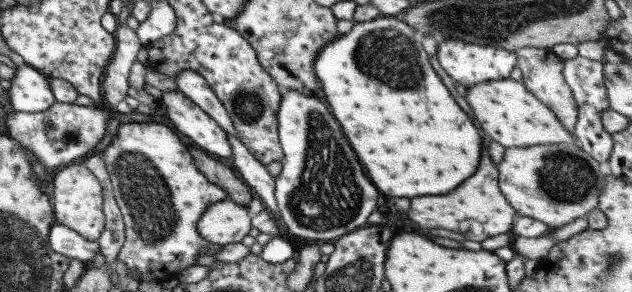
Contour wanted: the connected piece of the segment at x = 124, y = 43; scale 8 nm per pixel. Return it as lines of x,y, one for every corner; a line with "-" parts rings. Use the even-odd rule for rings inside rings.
118,23
115,38
116,49
102,78
103,101
105,107
111,110
125,99
127,89
129,89
127,82
129,69
137,61
137,55
142,48
136,31
129,29
126,23
123,25

